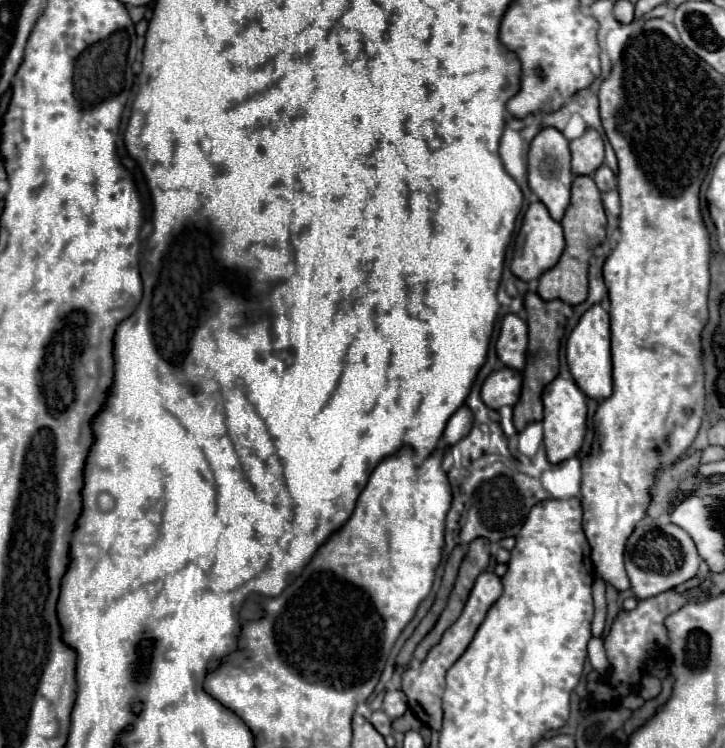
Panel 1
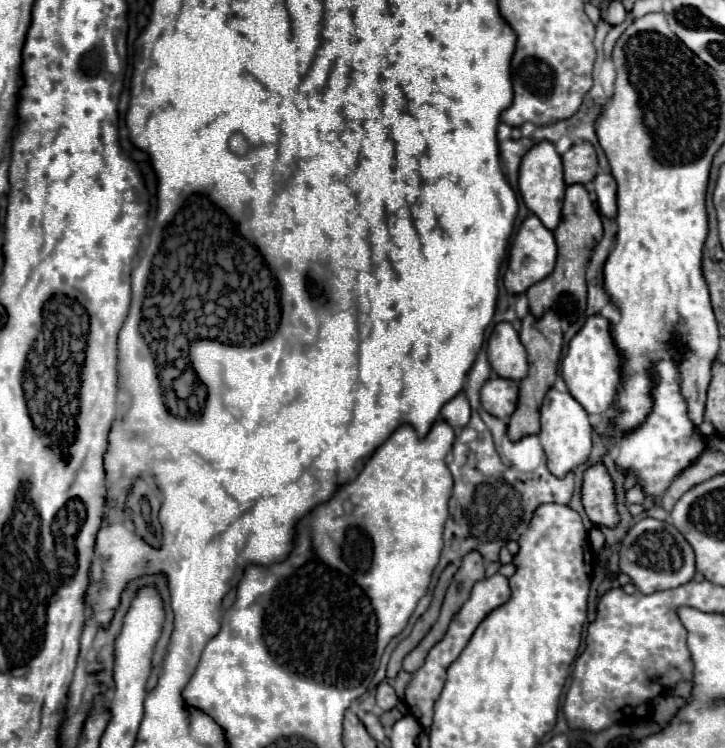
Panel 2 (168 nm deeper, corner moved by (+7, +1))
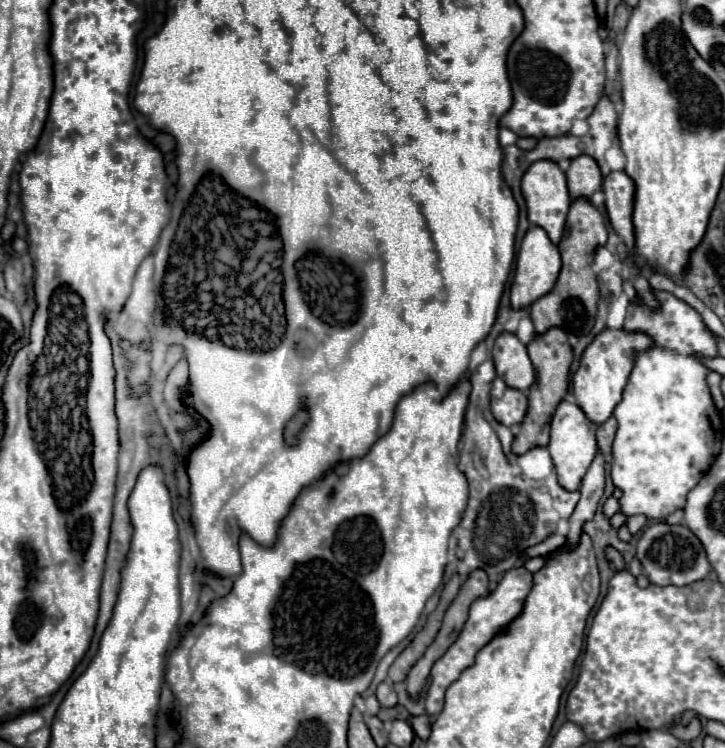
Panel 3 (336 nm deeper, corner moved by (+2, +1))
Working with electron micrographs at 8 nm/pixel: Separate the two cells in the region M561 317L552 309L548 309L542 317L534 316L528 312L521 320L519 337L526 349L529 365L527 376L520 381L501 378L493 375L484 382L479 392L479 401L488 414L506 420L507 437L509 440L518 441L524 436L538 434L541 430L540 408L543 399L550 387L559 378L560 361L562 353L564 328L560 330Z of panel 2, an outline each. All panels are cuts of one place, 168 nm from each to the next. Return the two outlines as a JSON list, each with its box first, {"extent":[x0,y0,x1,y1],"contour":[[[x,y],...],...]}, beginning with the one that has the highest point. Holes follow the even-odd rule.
[{"extent":[506,309,564,441],"contour":[[[548,309],[542,317],[528,312],[521,320],[519,337],[526,349],[529,368],[527,376],[519,381],[516,410],[506,420],[509,440],[518,441],[524,436],[540,433],[541,403],[549,388],[553,387],[554,382],[559,378],[560,361],[564,354],[562,353],[564,328],[560,330],[560,323],[563,324],[563,320],[552,309]]]},{"extent":[479,375,519,420],"contour":[[[493,375],[484,382],[479,401],[488,414],[508,420],[518,403],[519,381]]]}]

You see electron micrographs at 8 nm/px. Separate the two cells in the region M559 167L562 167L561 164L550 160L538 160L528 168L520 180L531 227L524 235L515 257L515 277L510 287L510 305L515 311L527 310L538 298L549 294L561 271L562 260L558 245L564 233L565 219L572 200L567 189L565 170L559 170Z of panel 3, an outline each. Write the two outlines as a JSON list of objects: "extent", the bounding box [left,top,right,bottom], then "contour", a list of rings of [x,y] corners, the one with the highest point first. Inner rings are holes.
[{"extent":[520,160,572,245],"contour":[[[538,160],[528,168],[523,175],[520,187],[523,198],[527,203],[527,214],[531,225],[543,228],[549,236],[549,240],[555,245],[559,245],[565,228],[572,200],[567,189],[565,170],[559,170],[561,164],[550,160]]]},{"extent":[510,225,562,311],"contour":[[[531,225],[524,236],[519,251],[516,253],[515,277],[510,287],[510,305],[515,311],[527,310],[538,298],[549,294],[550,290],[553,290],[555,286],[562,265],[558,245],[549,240],[549,236],[547,236],[543,228]]]}]

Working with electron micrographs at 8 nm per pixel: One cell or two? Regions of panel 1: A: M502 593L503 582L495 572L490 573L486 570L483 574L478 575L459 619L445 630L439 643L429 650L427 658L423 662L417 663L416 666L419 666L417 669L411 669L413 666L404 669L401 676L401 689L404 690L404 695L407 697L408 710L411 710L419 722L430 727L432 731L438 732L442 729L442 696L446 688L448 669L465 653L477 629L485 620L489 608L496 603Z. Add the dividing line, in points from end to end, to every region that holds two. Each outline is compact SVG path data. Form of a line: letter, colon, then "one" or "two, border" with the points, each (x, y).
A: one

